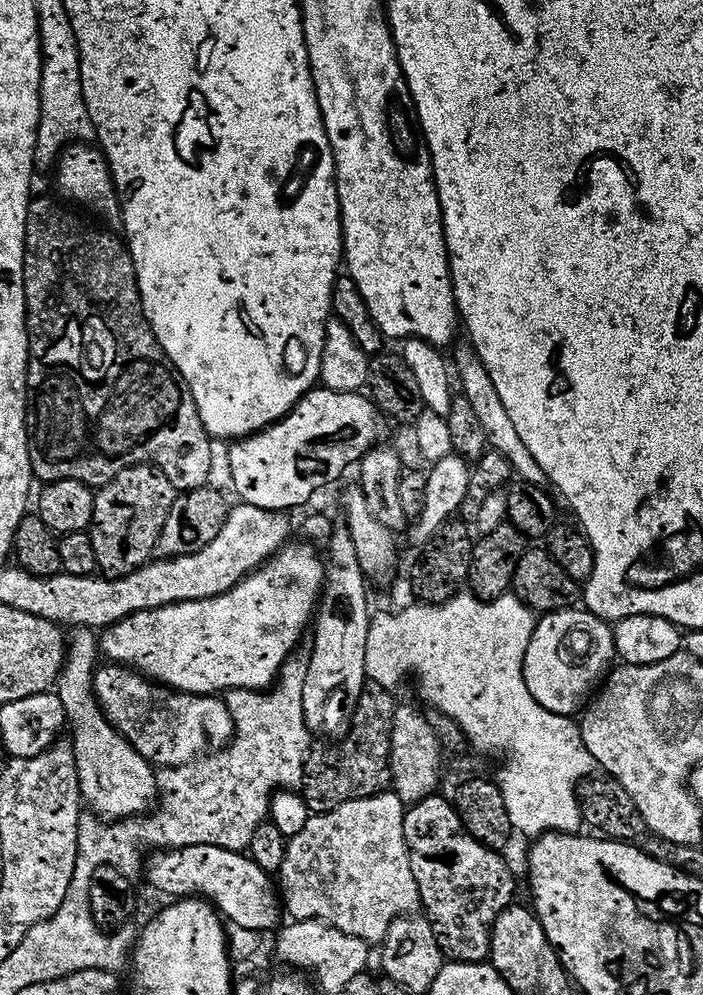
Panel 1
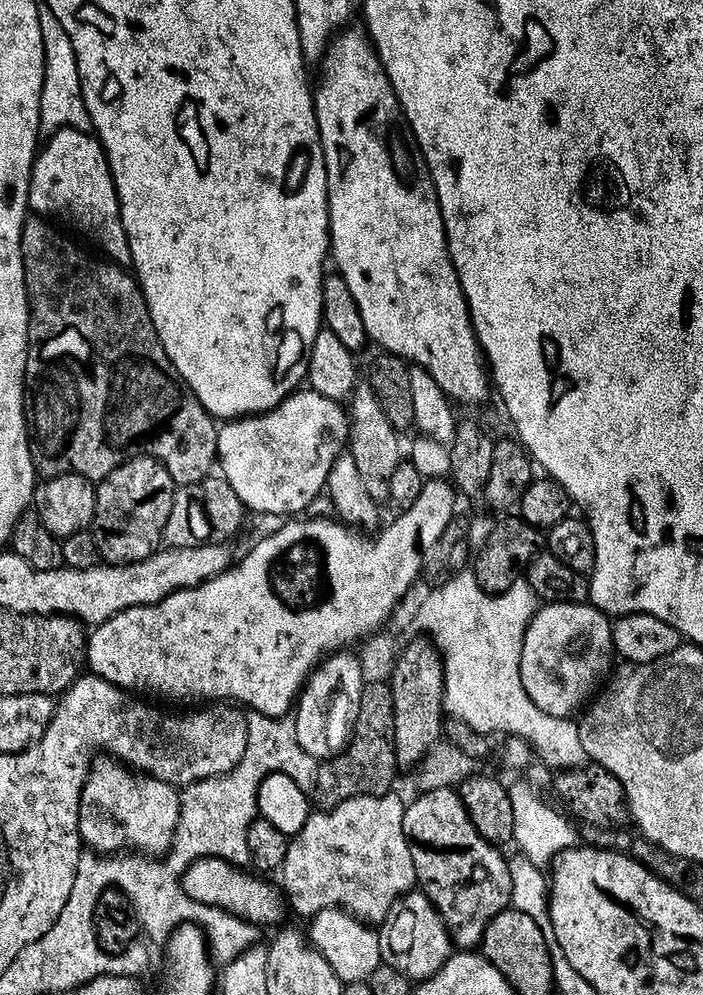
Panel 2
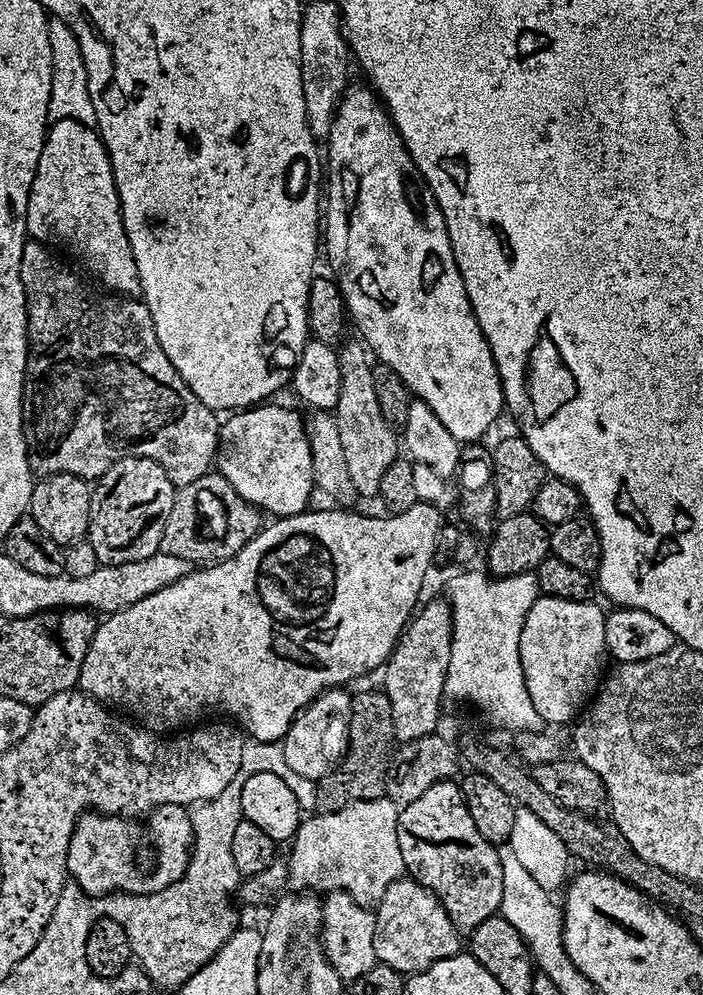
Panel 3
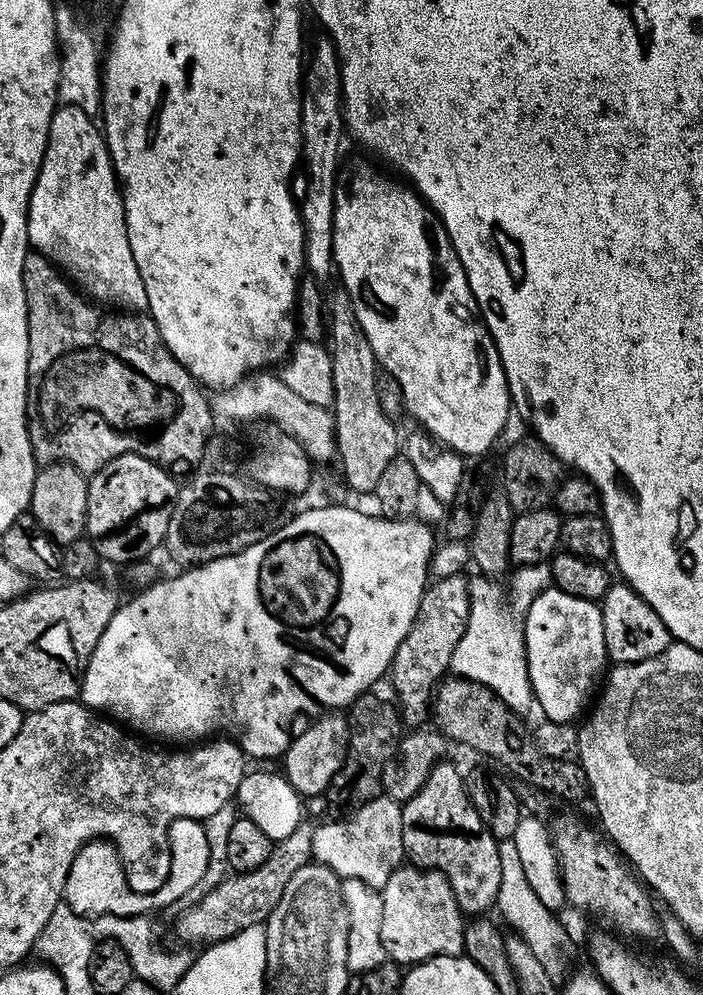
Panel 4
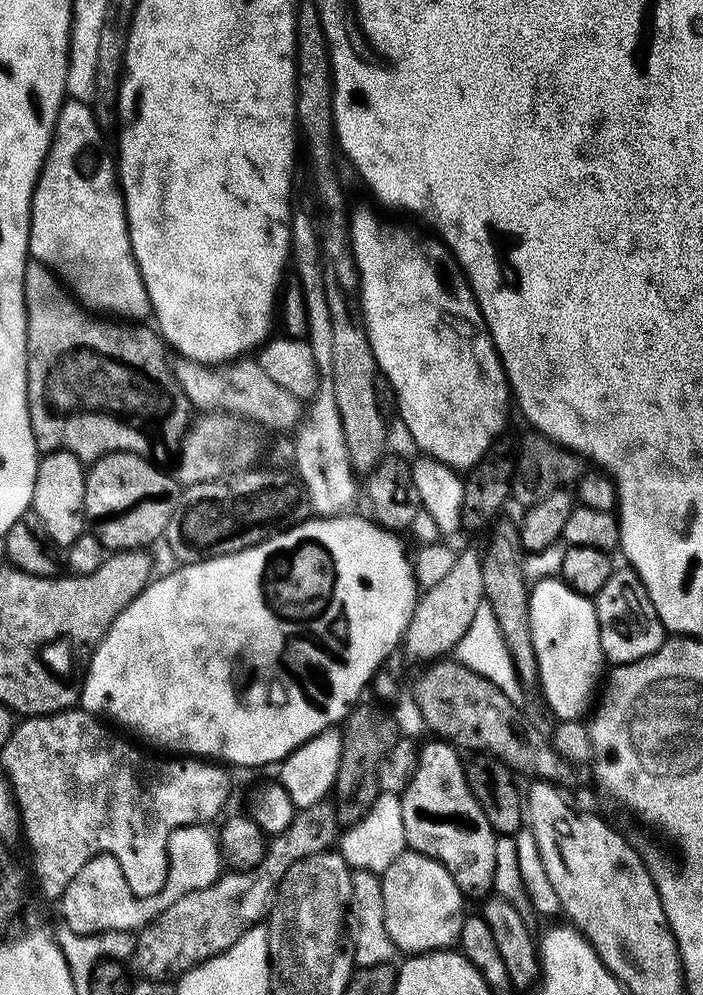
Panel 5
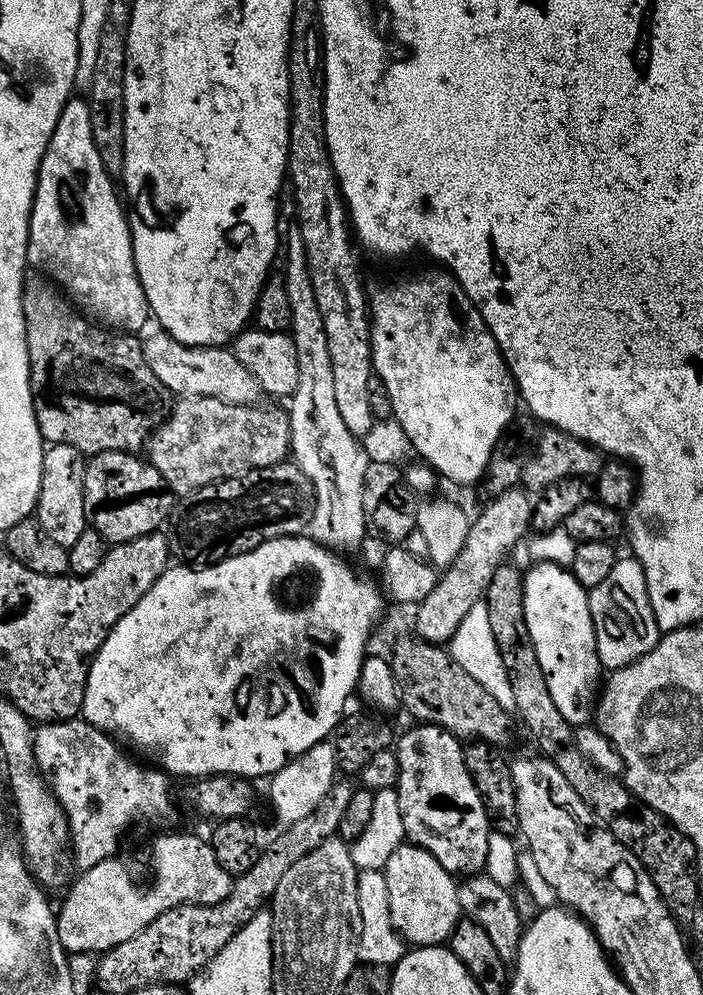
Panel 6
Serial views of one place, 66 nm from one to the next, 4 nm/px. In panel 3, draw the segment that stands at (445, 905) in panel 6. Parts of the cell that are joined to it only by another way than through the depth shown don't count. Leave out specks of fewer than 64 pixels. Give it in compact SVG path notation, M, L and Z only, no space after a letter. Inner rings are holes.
M401 878L389 886L375 909L374 950L381 964L401 974L425 972L434 962L461 955L462 936L457 932L442 902L426 886L411 878Z

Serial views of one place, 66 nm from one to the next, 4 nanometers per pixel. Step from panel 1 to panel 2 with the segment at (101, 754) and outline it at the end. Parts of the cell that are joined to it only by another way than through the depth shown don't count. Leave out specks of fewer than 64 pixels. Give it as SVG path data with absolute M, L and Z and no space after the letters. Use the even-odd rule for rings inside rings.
M120 768L87 773L80 791L80 807L84 812L88 811L88 824L79 825L80 839L89 849L104 854L127 849L127 844L133 844L131 847L136 850L160 854L158 852L171 845L172 832L179 817L177 789L170 783L144 774L131 776L131 771Z

